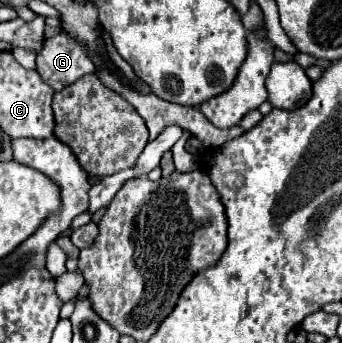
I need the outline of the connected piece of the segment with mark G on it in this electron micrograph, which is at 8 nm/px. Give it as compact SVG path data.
M58 33L44 39L44 47L36 57L36 71L54 91L60 91L80 75L96 71L96 67L80 43Z

